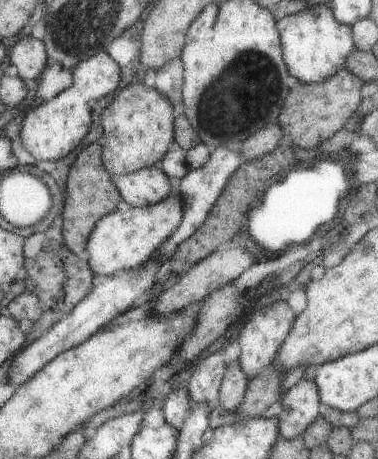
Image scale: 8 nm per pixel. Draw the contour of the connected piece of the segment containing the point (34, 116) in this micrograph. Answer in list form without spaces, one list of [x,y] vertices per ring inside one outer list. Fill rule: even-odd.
[[[101,50],[79,61],[70,70],[70,73],[72,81],[69,87],[63,89],[52,99],[43,101],[43,103],[29,109],[23,117],[19,130],[21,146],[34,160],[53,160],[56,162],[69,154],[69,151],[73,151],[90,129],[90,103],[109,93],[114,93],[123,78],[117,63],[114,63]]]

